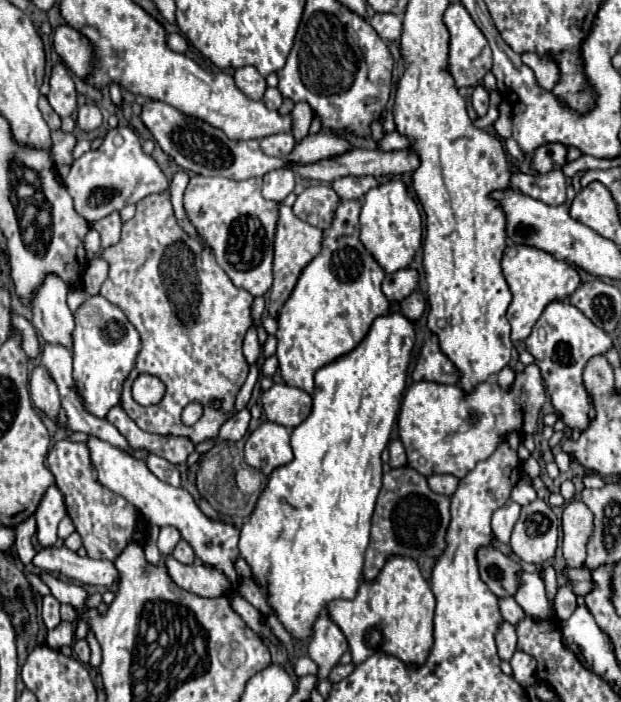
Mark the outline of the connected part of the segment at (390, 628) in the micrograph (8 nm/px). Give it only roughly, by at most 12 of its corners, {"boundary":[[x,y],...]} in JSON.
{"boundary":[[391,556],[353,600],[329,602],[353,664],[375,652],[423,664],[435,596]]}

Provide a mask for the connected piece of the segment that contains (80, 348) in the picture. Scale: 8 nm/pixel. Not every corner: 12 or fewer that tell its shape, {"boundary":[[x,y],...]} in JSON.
{"boundary":[[103,296],[75,312],[73,382],[97,418],[121,402],[139,334]]}

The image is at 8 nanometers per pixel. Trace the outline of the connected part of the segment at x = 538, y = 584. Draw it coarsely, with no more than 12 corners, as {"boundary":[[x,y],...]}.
{"boundary":[[523,572],[515,602],[531,618],[553,618],[541,576]]}

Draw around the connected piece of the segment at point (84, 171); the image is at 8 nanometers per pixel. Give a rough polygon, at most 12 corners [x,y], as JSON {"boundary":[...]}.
{"boundary":[[121,126],[63,182],[89,224],[169,188]]}

